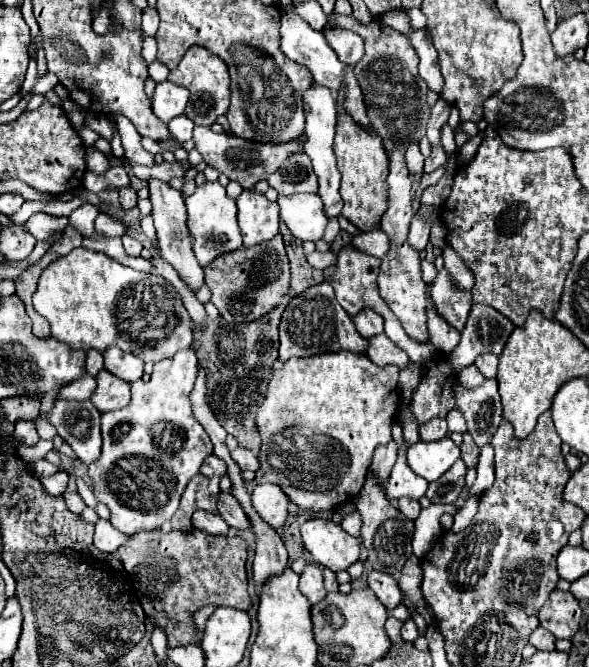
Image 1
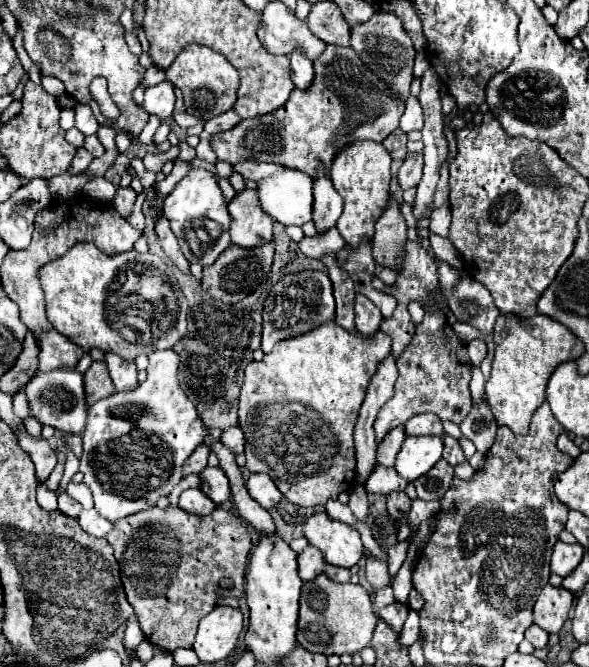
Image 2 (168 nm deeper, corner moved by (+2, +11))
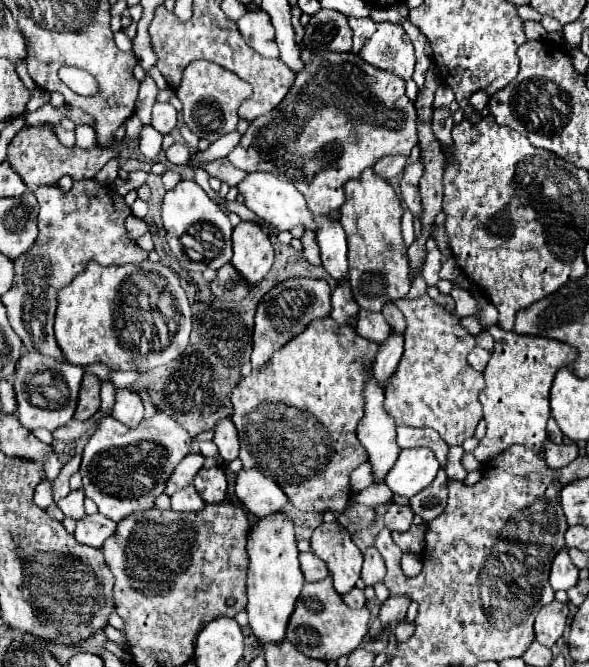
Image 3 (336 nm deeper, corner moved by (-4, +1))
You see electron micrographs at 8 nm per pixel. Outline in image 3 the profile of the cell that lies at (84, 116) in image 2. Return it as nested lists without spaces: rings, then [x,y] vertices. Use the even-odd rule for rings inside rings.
[[[76,126],[76,146],[78,148],[92,148],[96,146],[96,132],[92,126]]]

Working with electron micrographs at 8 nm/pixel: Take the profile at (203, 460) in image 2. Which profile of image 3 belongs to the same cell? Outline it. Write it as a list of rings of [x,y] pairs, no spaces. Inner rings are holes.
[[[188,454],[174,470],[174,474],[170,476],[168,484],[166,484],[166,494],[174,494],[186,486],[190,486],[198,474],[198,470],[202,470],[204,466],[204,456],[202,454]]]

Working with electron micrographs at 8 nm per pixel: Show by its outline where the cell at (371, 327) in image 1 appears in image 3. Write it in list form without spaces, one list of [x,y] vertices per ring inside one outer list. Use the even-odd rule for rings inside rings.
[[[360,310],[356,316],[356,332],[368,340],[384,342],[392,330],[390,330],[390,326],[382,314]]]

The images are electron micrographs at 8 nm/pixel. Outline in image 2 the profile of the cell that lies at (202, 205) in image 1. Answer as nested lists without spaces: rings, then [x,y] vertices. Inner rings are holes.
[[[204,168],[190,170],[190,174],[176,184],[164,200],[164,216],[170,220],[172,232],[178,238],[180,250],[188,262],[200,262],[202,266],[214,264],[214,260],[230,246],[230,216],[224,196],[216,178]]]

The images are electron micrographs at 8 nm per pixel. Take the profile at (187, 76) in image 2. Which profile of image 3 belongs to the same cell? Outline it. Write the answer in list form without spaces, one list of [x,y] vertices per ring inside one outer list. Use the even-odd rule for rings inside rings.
[[[194,60],[186,66],[182,74],[182,82],[176,88],[176,96],[180,98],[184,106],[182,116],[184,116],[186,126],[198,138],[216,142],[224,134],[236,130],[238,108],[246,98],[250,98],[250,84],[242,82],[242,78],[238,78],[236,74],[222,70],[218,64],[212,64],[208,60]]]

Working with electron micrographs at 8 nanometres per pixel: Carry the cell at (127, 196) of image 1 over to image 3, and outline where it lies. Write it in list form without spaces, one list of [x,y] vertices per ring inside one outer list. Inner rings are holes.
[[[128,216],[126,218],[126,230],[128,230],[128,236],[132,238],[132,240],[136,240],[138,236],[142,236],[144,232],[148,232],[148,226],[146,226],[146,222],[142,220],[142,218],[136,218],[136,216]]]

